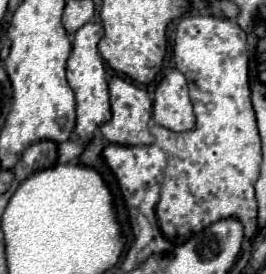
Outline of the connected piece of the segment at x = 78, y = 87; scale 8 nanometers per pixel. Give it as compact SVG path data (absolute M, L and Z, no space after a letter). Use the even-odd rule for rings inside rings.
M89 22L89 24L81 26L75 32L73 50L71 50L69 60L67 60L67 82L69 82L71 90L75 92L75 100L77 100L75 130L79 134L79 140L77 142L67 140L67 142L59 144L59 164L75 162L79 158L79 154L83 152L83 148L87 146L87 142L93 138L95 128L111 118L109 90L107 90L107 80L105 80L105 66L103 66L103 58L101 58L101 54L97 50L97 44L99 44L101 38L103 38L103 26L97 24L97 22Z

